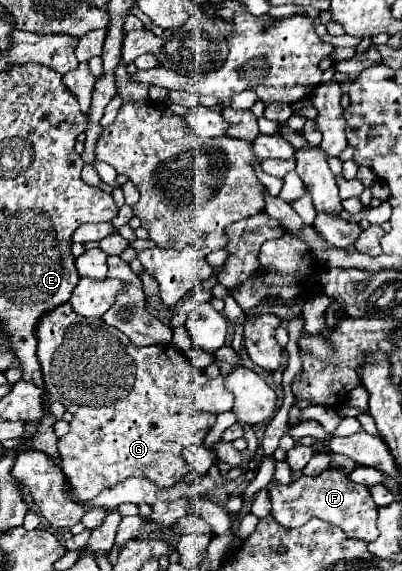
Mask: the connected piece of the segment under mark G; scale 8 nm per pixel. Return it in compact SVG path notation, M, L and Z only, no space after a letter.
M70 301L40 317L36 337L44 387L52 401L62 403L72 413L70 431L58 439L58 451L62 457L62 471L76 499L90 501L100 491L110 489L128 477L146 477L156 487L168 489L178 477L188 473L182 449L204 443L216 415L194 405L194 393L202 389L208 377L204 371L196 369L180 349L174 345L136 347L126 341L122 331L108 327L102 319L78 317L78 313L70 309Z

